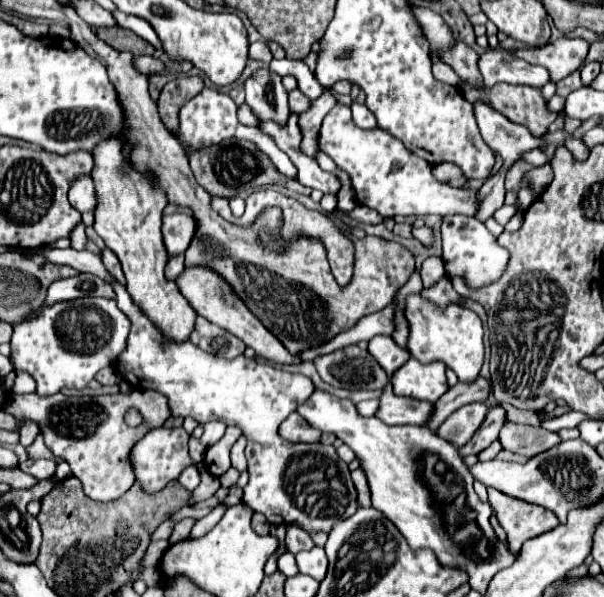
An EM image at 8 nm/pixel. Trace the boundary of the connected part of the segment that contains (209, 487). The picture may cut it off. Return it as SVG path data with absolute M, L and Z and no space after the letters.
M203 475L199 487L193 491L195 499L193 499L191 505L195 505L197 501L203 501L203 499L209 499L217 489L219 489L219 479L213 477L213 475Z

